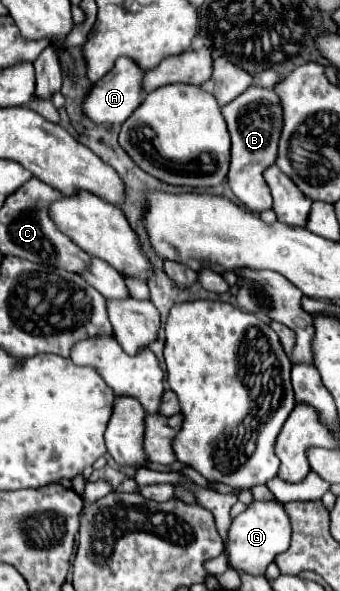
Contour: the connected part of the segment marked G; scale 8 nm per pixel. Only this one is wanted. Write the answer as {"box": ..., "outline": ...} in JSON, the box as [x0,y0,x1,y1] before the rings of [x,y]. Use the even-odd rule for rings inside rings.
{"box":[224,501,290,575],"outline":[[[254,501],[248,505],[244,513],[232,519],[228,529],[228,541],[224,545],[224,553],[228,557],[228,565],[234,571],[248,575],[264,575],[266,567],[274,561],[274,557],[290,547],[290,521],[288,515],[278,501]]]}

